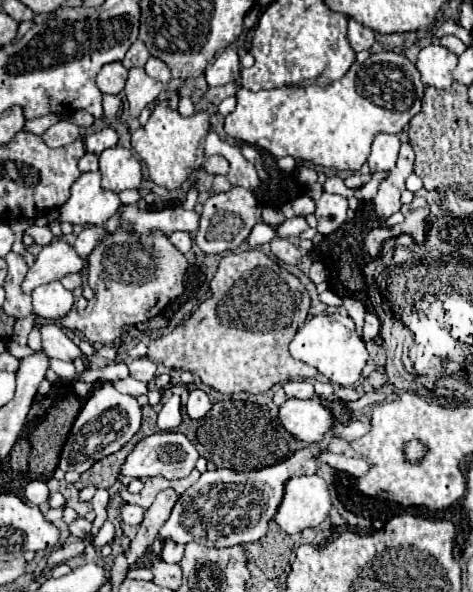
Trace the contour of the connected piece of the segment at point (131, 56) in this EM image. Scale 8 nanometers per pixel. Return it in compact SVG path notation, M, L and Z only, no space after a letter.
M136 40L136 42L130 46L130 50L126 52L126 58L124 58L124 62L122 62L122 64L124 64L126 68L144 66L148 58L150 58L150 52L148 52L146 44L144 44L142 40Z

